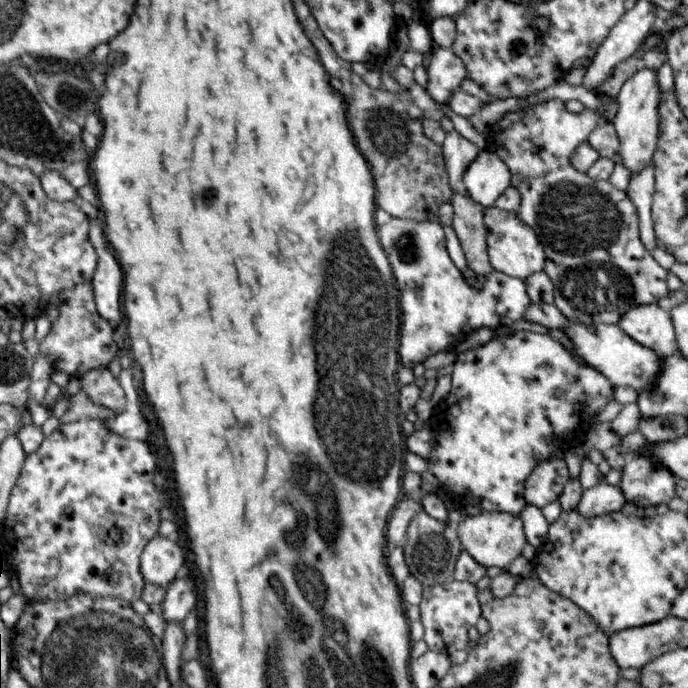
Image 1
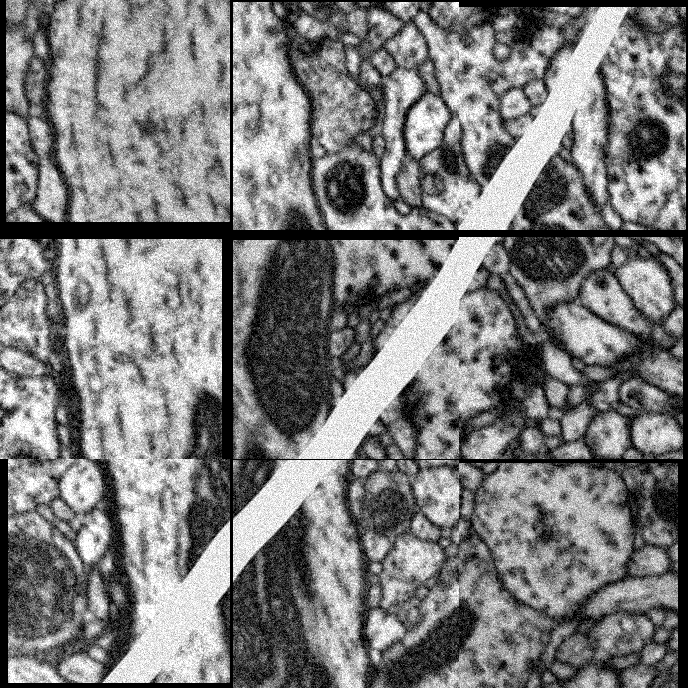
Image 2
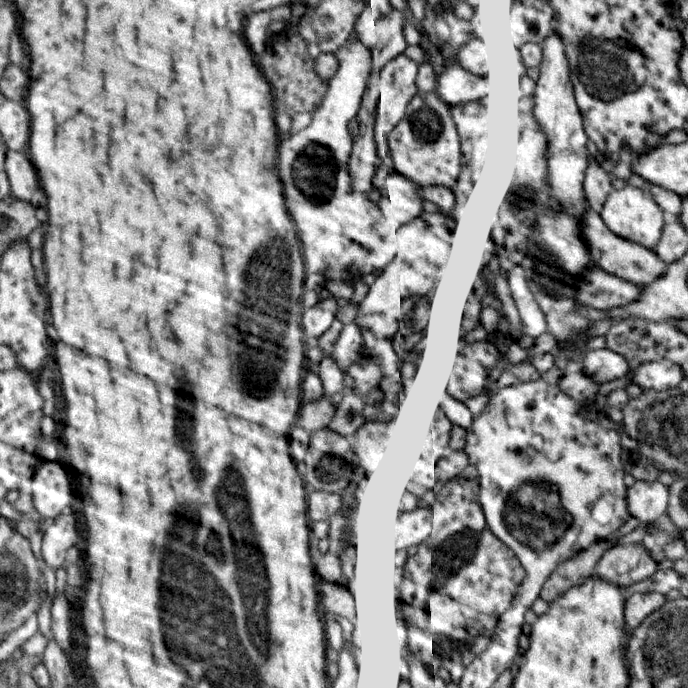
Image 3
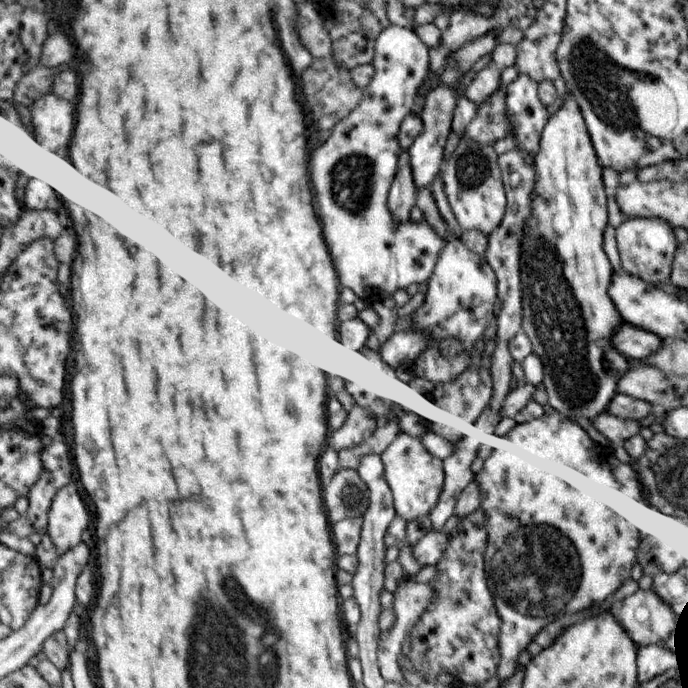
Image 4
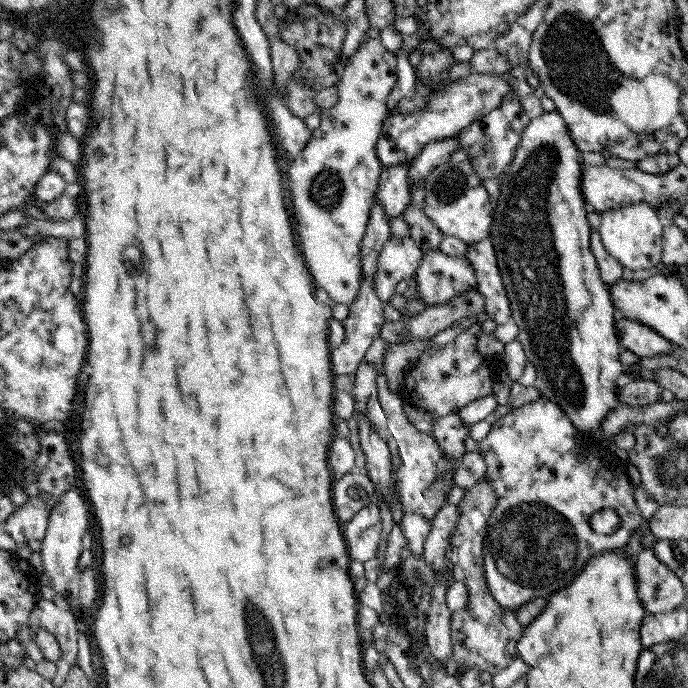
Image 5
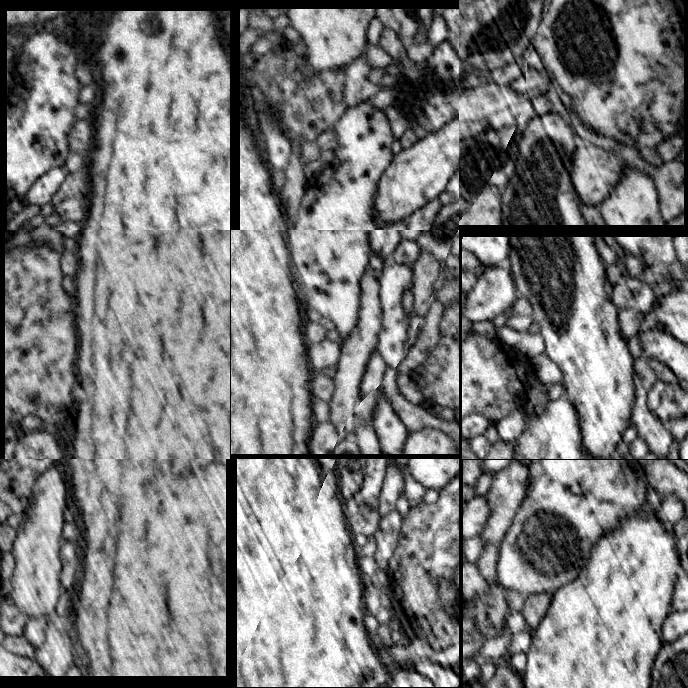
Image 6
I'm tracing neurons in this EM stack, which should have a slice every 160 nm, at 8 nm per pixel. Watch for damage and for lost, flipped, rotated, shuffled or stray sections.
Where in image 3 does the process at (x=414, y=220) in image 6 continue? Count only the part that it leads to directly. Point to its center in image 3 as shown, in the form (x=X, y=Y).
(x=456, y=86)

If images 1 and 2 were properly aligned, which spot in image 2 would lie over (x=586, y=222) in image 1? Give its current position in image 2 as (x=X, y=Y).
(x=549, y=188)

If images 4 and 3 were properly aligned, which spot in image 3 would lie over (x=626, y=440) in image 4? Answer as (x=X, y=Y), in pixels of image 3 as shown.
(x=613, y=395)

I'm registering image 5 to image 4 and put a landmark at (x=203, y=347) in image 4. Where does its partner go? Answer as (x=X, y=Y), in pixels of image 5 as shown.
(x=218, y=347)

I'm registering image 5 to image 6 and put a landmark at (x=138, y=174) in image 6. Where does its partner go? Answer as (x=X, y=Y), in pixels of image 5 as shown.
(x=145, y=162)

